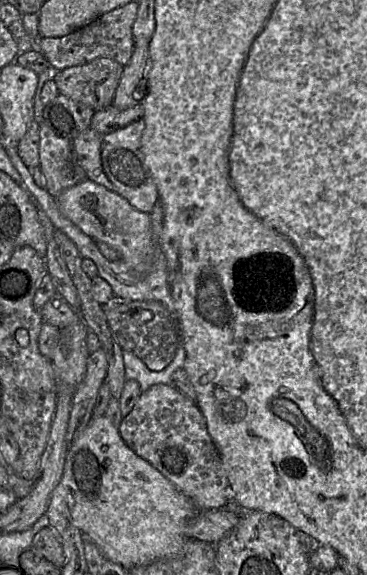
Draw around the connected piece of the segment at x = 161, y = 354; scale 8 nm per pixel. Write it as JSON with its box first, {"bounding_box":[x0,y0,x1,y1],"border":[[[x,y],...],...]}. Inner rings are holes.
{"bounding_box":[102,297,182,371],"border":[[[112,297],[102,305],[108,325],[113,337],[123,350],[129,350],[140,358],[152,371],[161,371],[175,358],[176,352],[182,343],[182,329],[175,312],[170,312],[159,301],[132,301],[120,297]]]}

